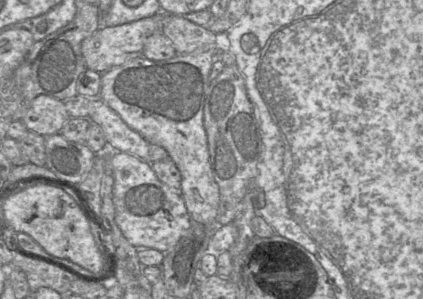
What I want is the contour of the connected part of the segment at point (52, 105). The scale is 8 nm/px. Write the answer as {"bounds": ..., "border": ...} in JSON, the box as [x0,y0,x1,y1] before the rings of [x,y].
{"bounds":[21,95,69,137],"border":[[[38,95],[21,121],[29,131],[46,137],[60,133],[69,119],[64,101],[47,95]]]}

